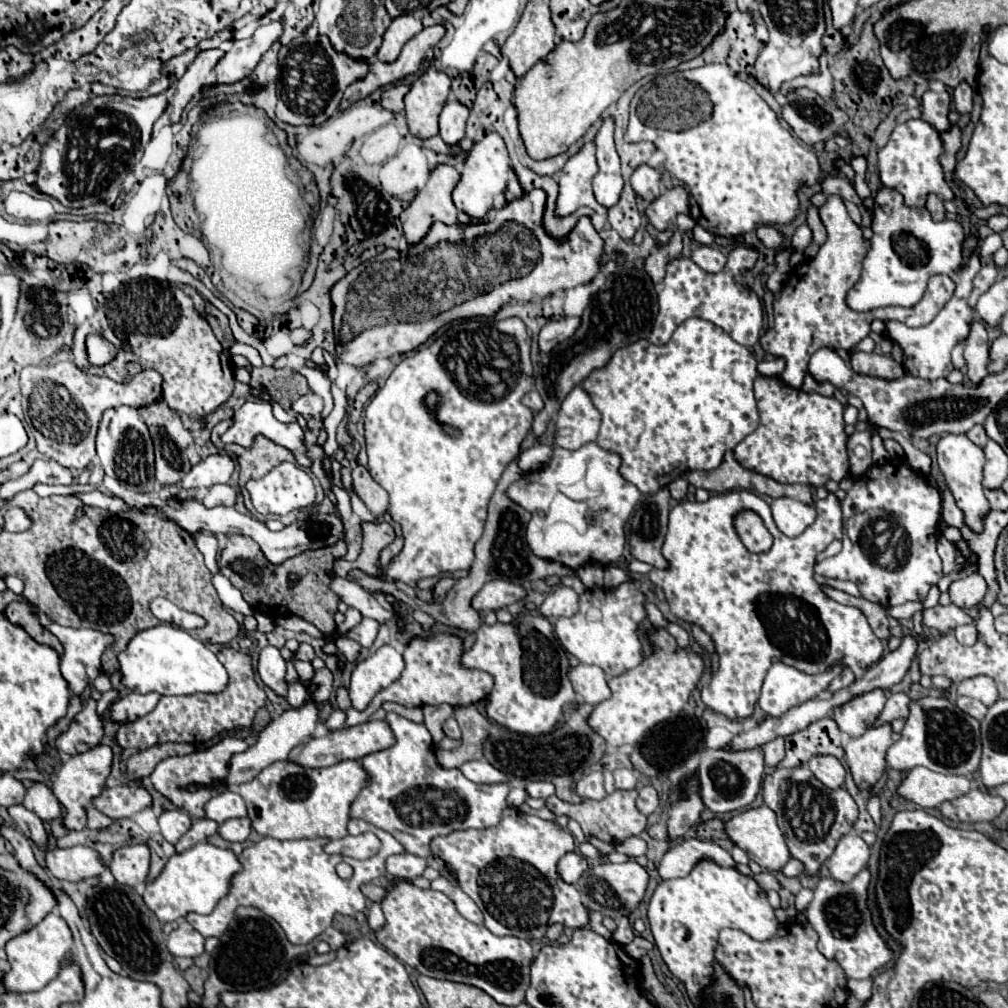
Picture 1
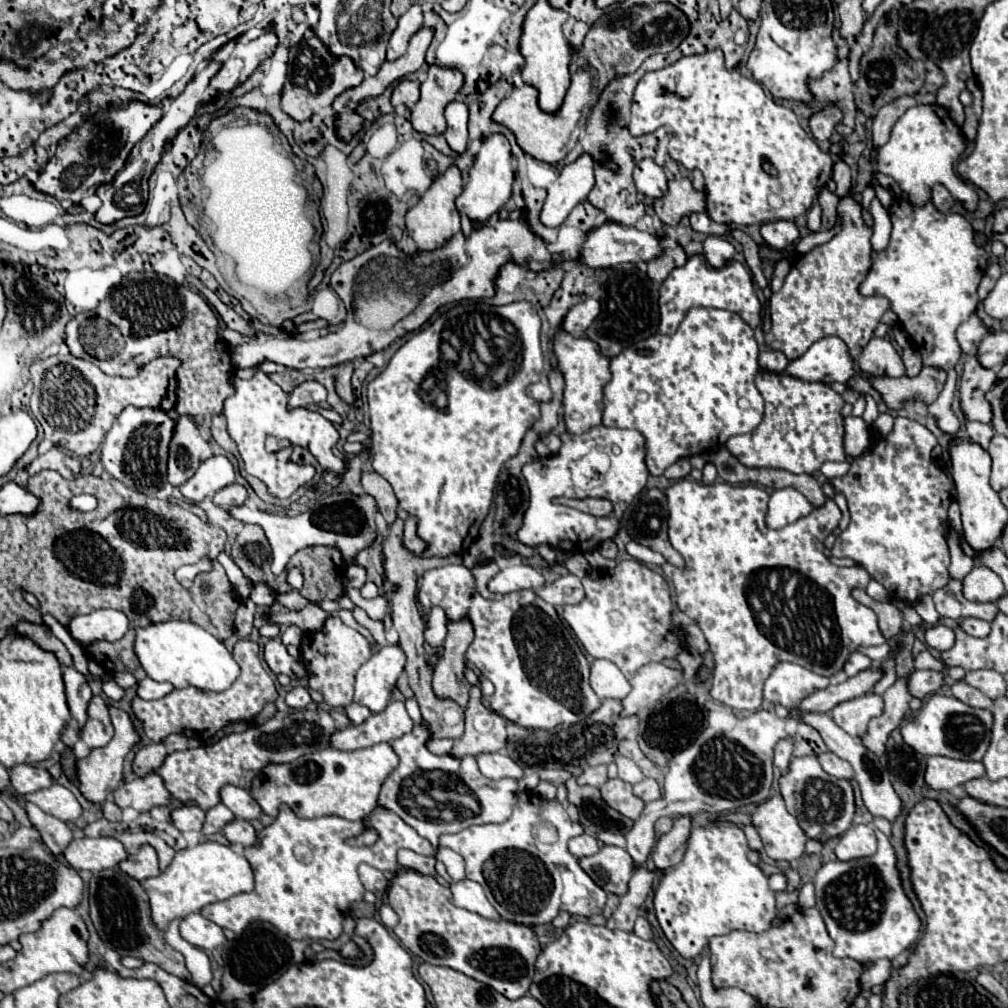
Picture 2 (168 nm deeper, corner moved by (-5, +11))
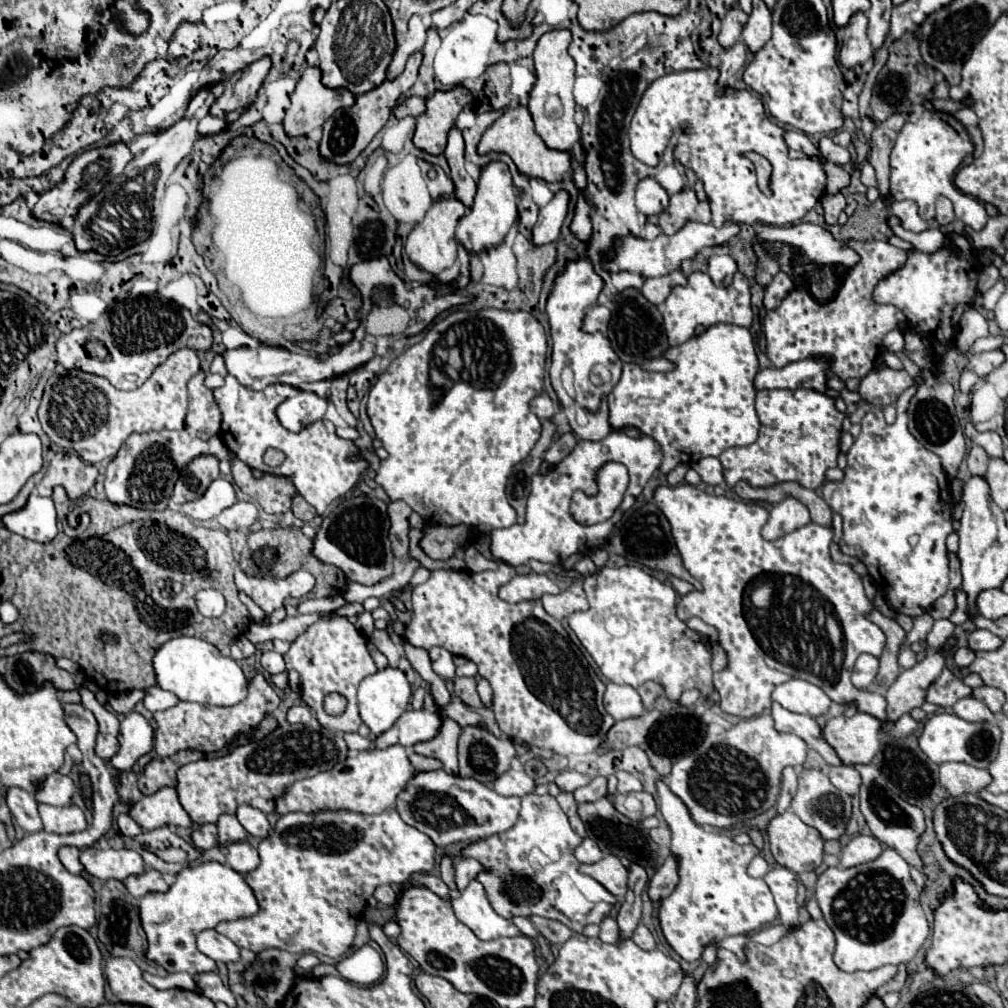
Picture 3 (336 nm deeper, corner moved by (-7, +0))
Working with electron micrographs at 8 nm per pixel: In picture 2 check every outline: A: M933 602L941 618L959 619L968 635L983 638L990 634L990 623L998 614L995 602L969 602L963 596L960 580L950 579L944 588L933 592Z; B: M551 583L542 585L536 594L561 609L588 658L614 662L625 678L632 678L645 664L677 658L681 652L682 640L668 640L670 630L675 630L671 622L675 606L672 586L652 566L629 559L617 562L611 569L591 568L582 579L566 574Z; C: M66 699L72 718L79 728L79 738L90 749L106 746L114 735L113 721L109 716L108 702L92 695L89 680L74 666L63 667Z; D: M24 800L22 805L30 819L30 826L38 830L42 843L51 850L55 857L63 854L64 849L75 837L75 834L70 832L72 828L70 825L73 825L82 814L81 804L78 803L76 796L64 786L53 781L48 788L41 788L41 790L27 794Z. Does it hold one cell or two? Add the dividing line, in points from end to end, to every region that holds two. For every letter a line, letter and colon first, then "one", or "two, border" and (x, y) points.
A: two, border (960, 620), (963, 617), (972, 616), (979, 617), (988, 622)
B: two, border (581, 579), (584, 591), (583, 598), (578, 603), (566, 604), (560, 608)
C: two, border (93, 696), (87, 703), (86, 718), (81, 729)
D: two, border (25, 801), (32, 801), (47, 813), (70, 824)

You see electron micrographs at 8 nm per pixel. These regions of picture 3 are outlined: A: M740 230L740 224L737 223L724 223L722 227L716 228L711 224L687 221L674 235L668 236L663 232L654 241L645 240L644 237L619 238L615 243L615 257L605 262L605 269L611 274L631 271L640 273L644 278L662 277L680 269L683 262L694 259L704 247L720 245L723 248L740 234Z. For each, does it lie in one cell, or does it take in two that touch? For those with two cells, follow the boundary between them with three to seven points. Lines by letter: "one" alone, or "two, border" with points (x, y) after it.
A: one

